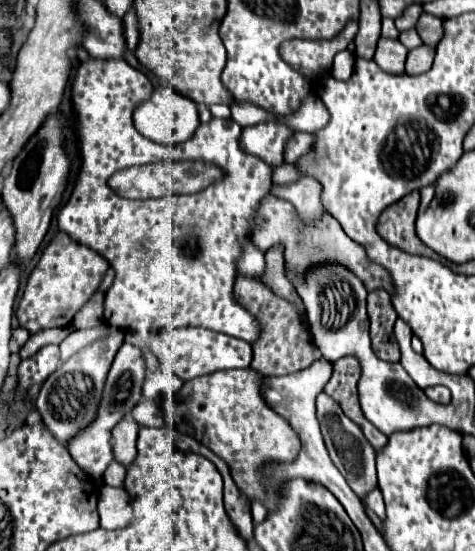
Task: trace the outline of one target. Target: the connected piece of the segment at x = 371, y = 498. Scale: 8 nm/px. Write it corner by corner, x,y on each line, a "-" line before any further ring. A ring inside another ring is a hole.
373,489
369,495
367,495
367,505
379,515
379,519
385,519
385,503
383,503
383,495
379,489

